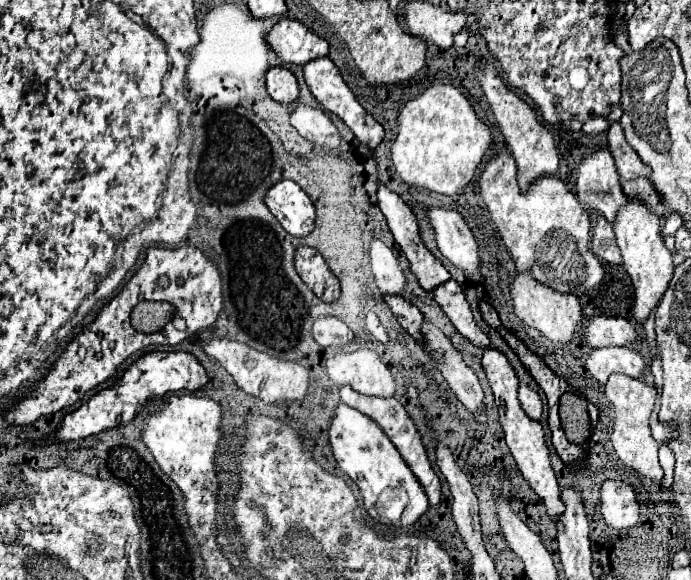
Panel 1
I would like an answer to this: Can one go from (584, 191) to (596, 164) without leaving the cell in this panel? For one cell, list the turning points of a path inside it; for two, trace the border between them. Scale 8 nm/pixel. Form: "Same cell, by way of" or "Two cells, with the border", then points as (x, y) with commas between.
Same cell, by way of (585, 177)

